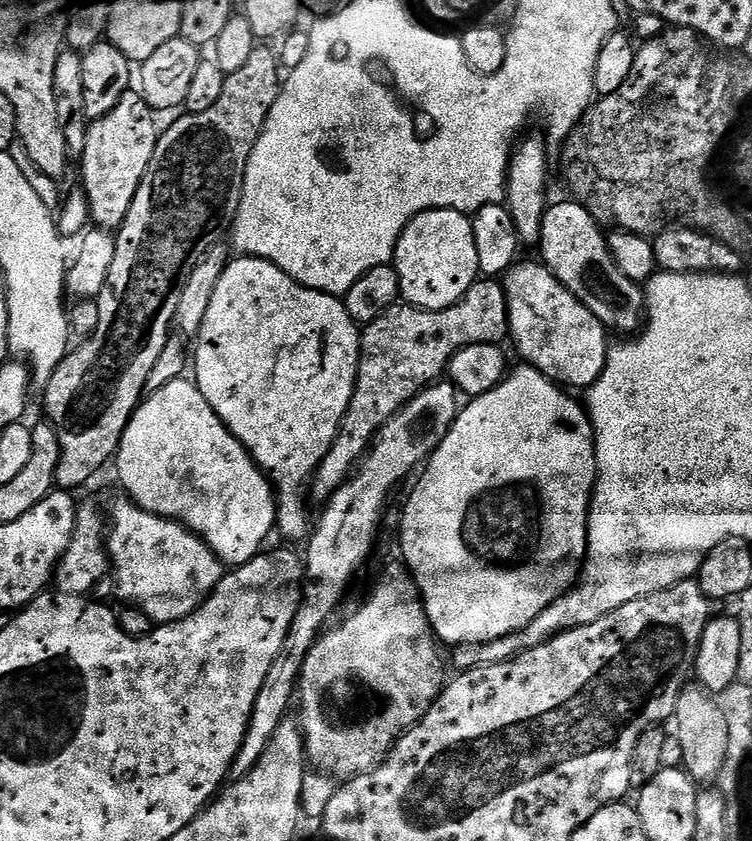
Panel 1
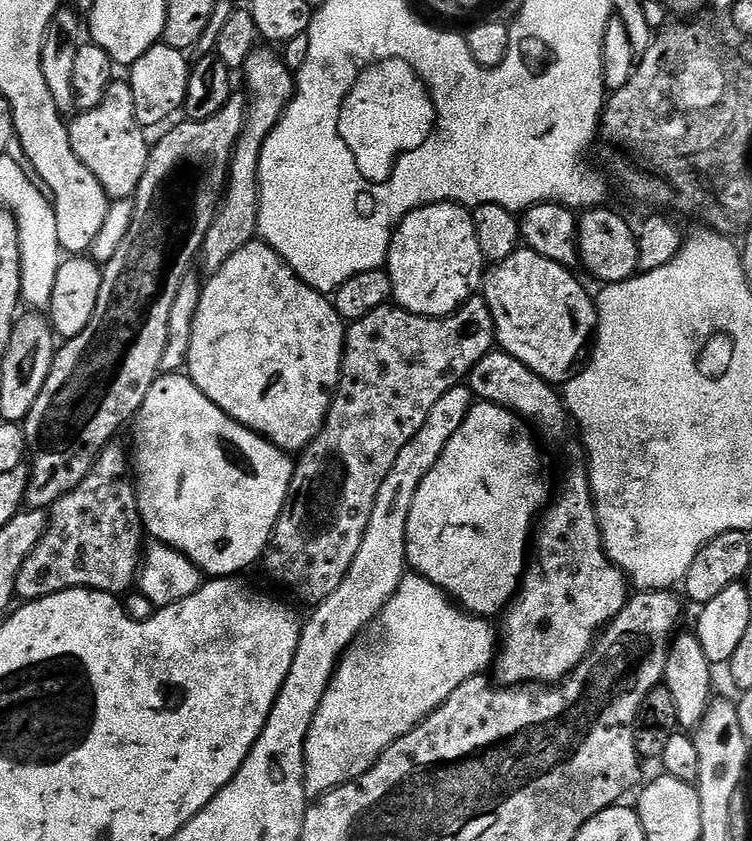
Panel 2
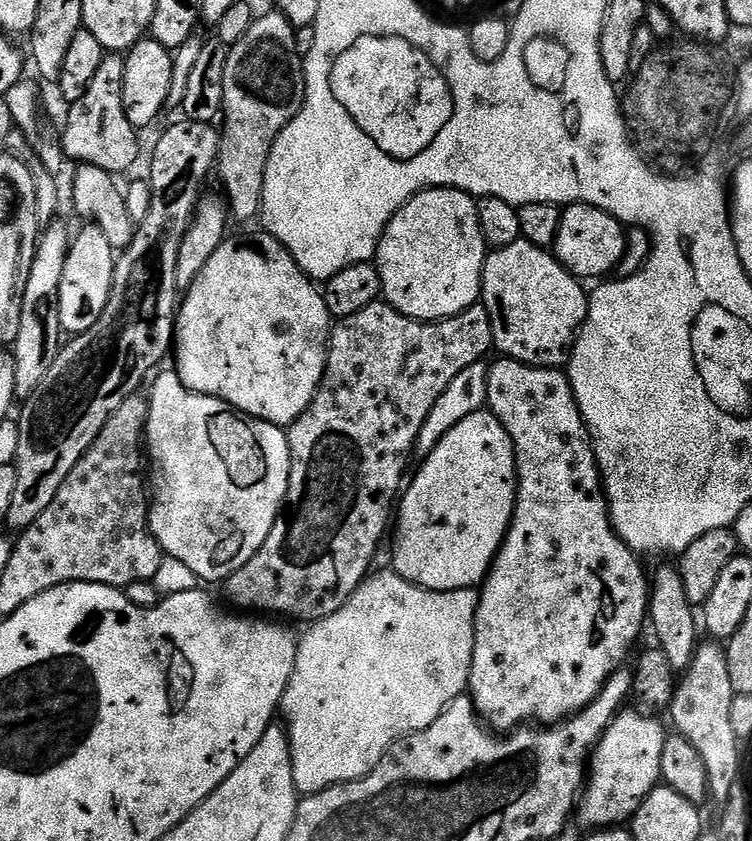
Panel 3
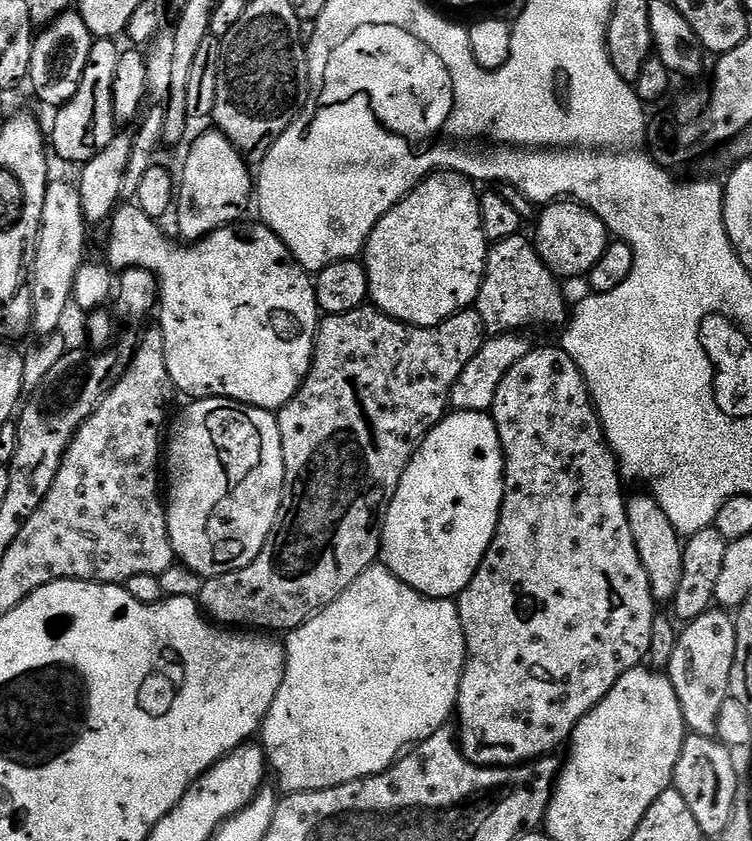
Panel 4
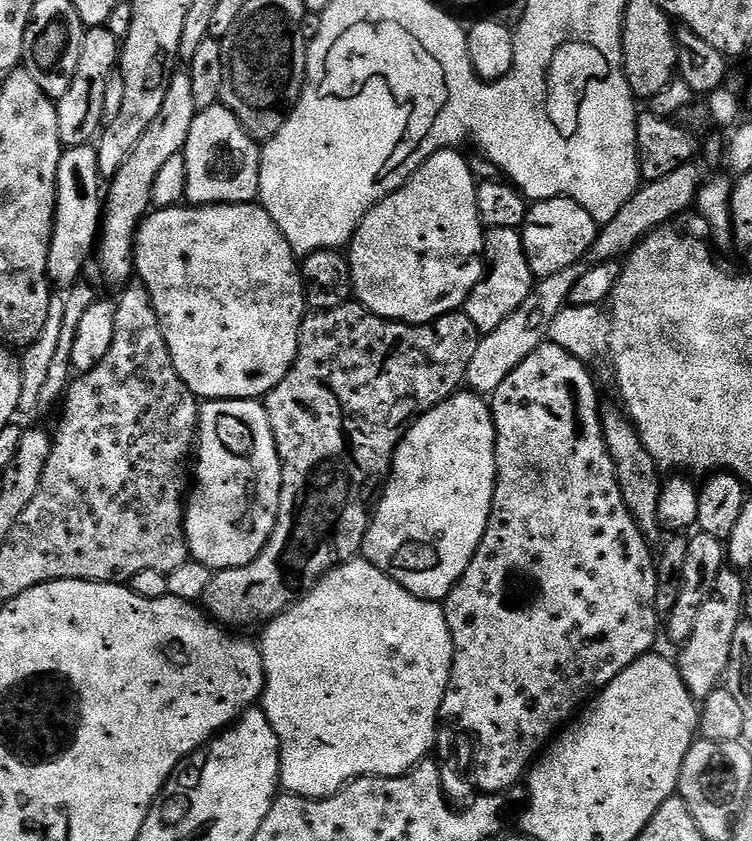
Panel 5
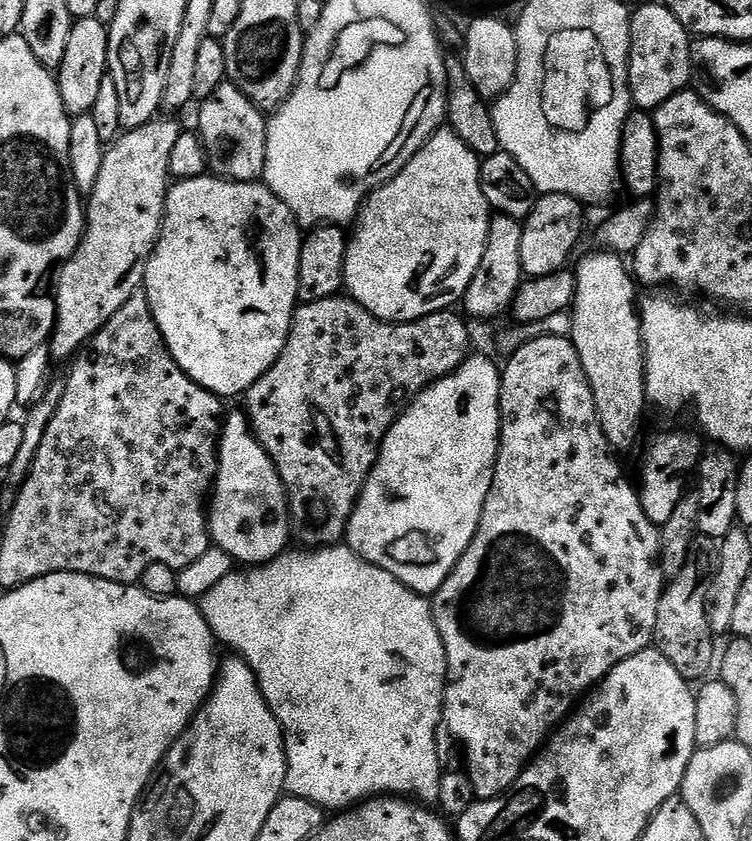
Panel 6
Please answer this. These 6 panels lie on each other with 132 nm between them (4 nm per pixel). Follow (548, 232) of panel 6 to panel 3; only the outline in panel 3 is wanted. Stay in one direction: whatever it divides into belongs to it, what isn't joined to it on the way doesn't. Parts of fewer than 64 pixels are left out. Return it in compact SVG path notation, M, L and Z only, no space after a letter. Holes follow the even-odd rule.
M569 204L560 214L554 255L556 261L572 276L584 282L599 281L604 278L599 276L607 272L615 273L619 269L620 260L624 256L625 235L625 225L606 214L606 210L589 204Z

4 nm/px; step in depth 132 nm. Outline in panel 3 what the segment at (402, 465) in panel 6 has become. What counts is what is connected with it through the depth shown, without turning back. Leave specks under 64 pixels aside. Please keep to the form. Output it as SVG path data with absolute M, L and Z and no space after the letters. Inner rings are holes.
M481 410L475 412L466 418L462 418L462 422L458 422L458 426L454 426L454 430L450 430L450 434L446 434L442 438L442 442L438 442L438 446L434 446L431 454L423 457L421 464L424 465L417 470L416 477L412 480L412 485L410 485L410 480L398 500L398 515L394 520L396 541L392 544L391 567L402 578L406 578L426 590L434 590L435 592L449 592L450 590L476 588L483 585L484 577L492 569L492 563L496 560L496 556L500 553L500 548L504 544L504 536L508 532L508 523L512 521L512 512L516 508L516 451L512 445L510 434L506 434L502 422L498 422L498 418L492 411Z

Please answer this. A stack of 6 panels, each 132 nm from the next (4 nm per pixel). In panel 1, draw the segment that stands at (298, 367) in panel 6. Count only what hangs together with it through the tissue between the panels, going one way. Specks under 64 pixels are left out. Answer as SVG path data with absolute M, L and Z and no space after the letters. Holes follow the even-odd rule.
M480 278L470 286L470 290L457 304L441 312L427 312L401 303L382 314L375 322L367 325L360 334L360 365L354 394L350 406L342 418L342 426L326 454L316 468L316 475L310 481L310 496L319 502L327 502L354 469L364 459L367 451L376 439L376 433L395 412L400 412L419 392L429 384L435 384L448 371L448 363L466 346L475 344L500 344L508 336L508 299L504 293L503 283L496 278Z

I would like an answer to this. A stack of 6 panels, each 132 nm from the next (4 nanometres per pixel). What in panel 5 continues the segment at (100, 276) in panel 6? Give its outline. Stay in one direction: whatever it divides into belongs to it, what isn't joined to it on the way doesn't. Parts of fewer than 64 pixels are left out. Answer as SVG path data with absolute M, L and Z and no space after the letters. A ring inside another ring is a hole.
M180 70L177 76L175 73L169 79L166 98L162 98L162 110L158 110L154 122L146 126L146 134L138 138L134 150L131 150L116 176L107 185L106 195L102 200L98 243L94 249L94 264L96 260L100 267L100 276L106 283L123 286L133 279L136 232L140 229L140 221L152 208L154 174L162 170L162 166L171 156L184 151L186 134L190 134L190 122L194 122L197 111L190 78L187 71Z

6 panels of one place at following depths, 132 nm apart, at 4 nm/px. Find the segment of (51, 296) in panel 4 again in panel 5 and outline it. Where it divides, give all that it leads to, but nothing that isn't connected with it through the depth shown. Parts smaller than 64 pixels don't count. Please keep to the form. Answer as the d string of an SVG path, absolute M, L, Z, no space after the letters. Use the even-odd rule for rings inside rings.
M92 144L64 148L58 162L56 179L56 217L50 238L48 282L57 289L69 289L85 275L84 263L89 263L98 243L102 219L102 177L98 152Z

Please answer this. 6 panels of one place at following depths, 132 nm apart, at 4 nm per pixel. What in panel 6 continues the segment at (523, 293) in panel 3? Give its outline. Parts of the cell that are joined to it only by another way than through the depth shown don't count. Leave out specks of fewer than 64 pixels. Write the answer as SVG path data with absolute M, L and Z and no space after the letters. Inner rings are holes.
M493 215L488 221L488 237L486 238L486 250L482 254L482 262L462 301L463 311L473 321L474 319L492 320L495 316L502 315L503 312L505 315L512 305L512 300L520 291L520 285L524 279L521 221L514 219L513 216Z

